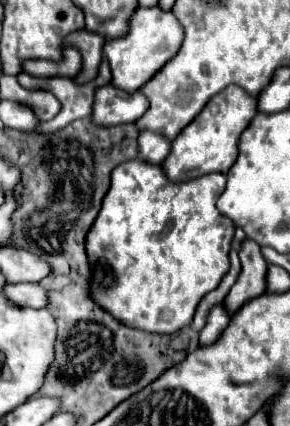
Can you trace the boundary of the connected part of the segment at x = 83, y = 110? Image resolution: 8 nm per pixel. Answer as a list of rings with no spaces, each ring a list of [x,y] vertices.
[[[103,58],[99,64],[97,76],[91,82],[83,82],[83,84],[74,82],[67,77],[37,78],[26,72],[18,74],[17,80],[26,89],[49,90],[61,100],[61,104],[63,104],[61,112],[49,122],[39,122],[33,130],[37,134],[55,134],[55,132],[63,130],[67,124],[71,124],[73,120],[91,116],[95,90],[101,86],[107,86],[107,82],[111,82],[111,68],[109,68],[109,62]]]

